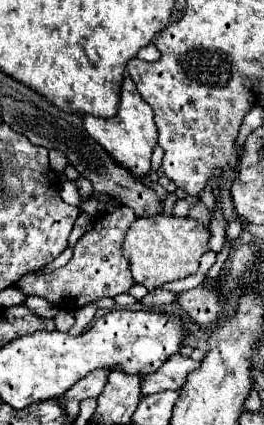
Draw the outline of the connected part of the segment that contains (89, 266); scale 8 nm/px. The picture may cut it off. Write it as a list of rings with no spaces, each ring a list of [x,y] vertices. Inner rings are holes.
[[[127,206],[117,208],[115,212],[107,212],[97,216],[93,228],[89,232],[83,234],[83,238],[77,242],[73,258],[49,272],[49,274],[25,274],[19,282],[17,288],[21,292],[25,292],[27,296],[43,296],[47,298],[51,304],[61,304],[61,308],[69,306],[69,312],[75,312],[81,302],[91,304],[103,296],[117,296],[121,292],[127,292],[135,282],[129,270],[129,260],[123,254],[123,240],[125,240],[125,232],[131,226],[131,222],[135,220],[135,212]]]

